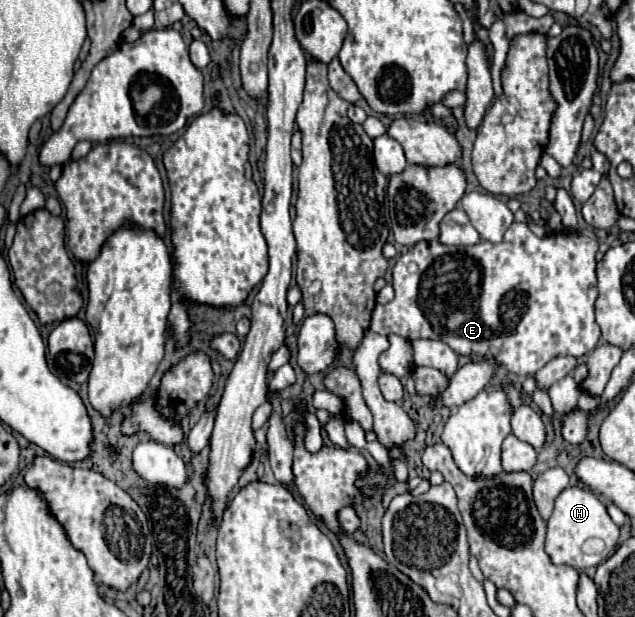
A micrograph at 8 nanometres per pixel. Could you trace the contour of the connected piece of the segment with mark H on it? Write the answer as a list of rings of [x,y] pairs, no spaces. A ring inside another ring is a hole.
[[[573,486],[573,488],[565,488],[557,496],[555,510],[547,522],[547,542],[545,542],[545,552],[553,564],[565,564],[575,570],[597,566],[615,550],[617,540],[619,540],[619,526],[609,518],[605,504],[591,490]],[[587,538],[603,540],[605,550],[601,554],[585,554],[583,544]]]

